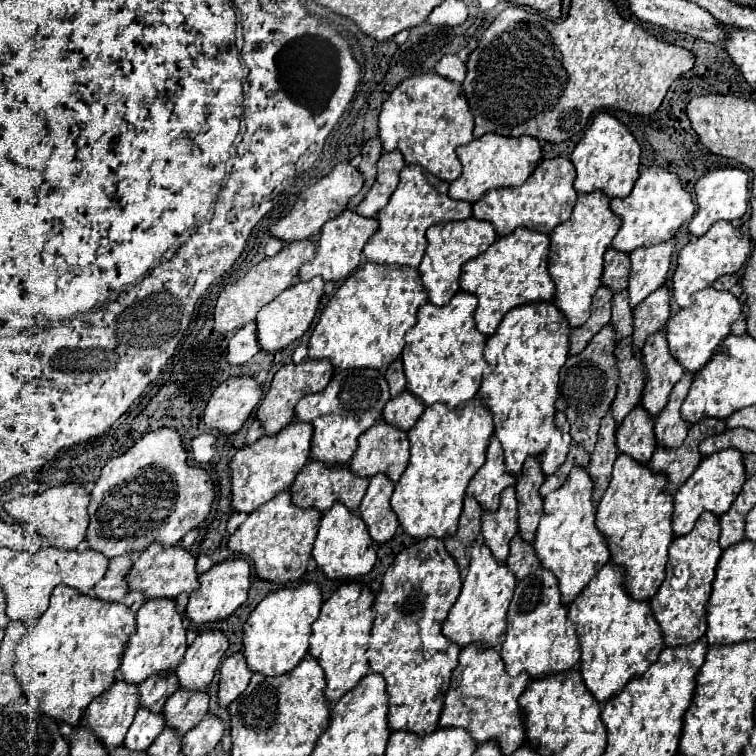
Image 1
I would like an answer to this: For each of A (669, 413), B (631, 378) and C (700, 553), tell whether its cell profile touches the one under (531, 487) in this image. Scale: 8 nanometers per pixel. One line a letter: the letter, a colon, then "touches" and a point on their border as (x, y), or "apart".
A: apart
B: apart
C: apart

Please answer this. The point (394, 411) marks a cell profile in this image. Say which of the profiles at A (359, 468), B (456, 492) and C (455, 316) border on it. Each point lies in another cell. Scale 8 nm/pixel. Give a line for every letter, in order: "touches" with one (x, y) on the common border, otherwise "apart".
A: touches (393, 425)
B: touches (417, 419)
C: touches (415, 397)

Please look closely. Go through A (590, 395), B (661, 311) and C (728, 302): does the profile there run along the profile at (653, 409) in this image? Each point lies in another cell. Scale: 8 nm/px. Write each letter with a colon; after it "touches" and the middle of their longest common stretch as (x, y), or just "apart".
A: apart
B: touches (647, 340)
C: touches (671, 353)

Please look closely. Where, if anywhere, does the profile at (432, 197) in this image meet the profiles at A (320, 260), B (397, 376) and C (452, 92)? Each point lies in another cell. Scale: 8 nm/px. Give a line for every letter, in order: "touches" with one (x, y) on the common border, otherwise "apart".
A: touches (369, 238)
B: apart
C: touches (428, 171)

